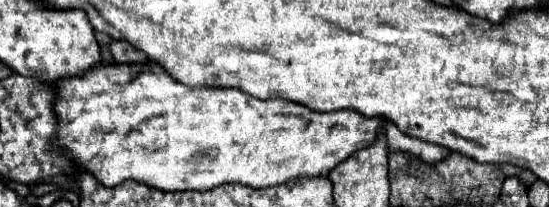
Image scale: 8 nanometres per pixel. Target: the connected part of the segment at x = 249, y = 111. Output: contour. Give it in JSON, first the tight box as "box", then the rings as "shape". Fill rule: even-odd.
{"box":[56,61,448,191],"shape":[[[152,61],[130,65],[104,65],[88,71],[82,77],[68,77],[56,85],[56,147],[62,147],[78,165],[84,165],[100,183],[114,187],[126,179],[136,179],[160,191],[208,191],[224,183],[240,183],[254,189],[276,187],[304,177],[326,177],[338,163],[360,149],[370,147],[380,133],[386,135],[388,151],[402,151],[428,165],[440,163],[448,157],[448,149],[408,137],[388,125],[382,117],[368,119],[360,113],[336,111],[316,113],[308,107],[282,99],[260,101],[238,89],[188,87],[174,81],[164,69]]]}

